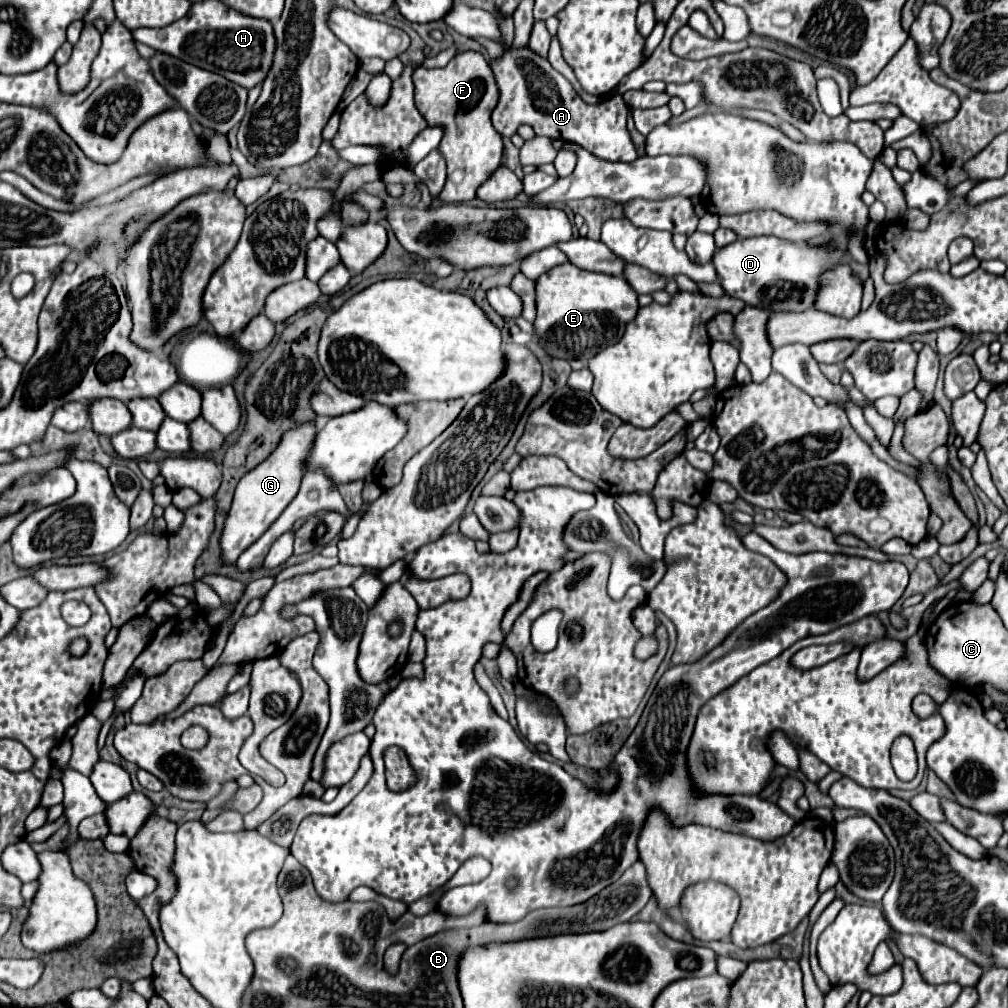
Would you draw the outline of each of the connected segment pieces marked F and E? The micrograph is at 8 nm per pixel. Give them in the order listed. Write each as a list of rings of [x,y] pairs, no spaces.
[[[477,51],[457,53],[443,69],[415,69],[413,83],[415,83],[415,105],[425,117],[427,125],[443,129],[439,151],[447,161],[447,183],[439,199],[443,203],[463,203],[475,199],[479,185],[483,185],[483,181],[487,181],[487,177],[491,177],[491,173],[501,165],[501,151],[503,151],[503,139],[491,125],[491,113],[499,101],[499,87],[495,85],[495,77],[487,59]]]
[[[563,263],[537,279],[537,319],[535,331],[539,345],[559,359],[587,361],[601,349],[615,345],[623,337],[627,321],[639,311],[637,293],[627,285],[625,277],[613,277],[583,271],[571,263]]]

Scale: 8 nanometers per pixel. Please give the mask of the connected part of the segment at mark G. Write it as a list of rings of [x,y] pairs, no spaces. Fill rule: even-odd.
[[[301,425],[297,429],[293,429],[291,433],[285,433],[279,447],[275,449],[275,453],[271,453],[271,457],[267,457],[267,461],[259,463],[253,471],[249,471],[237,485],[235,489],[235,497],[233,497],[233,507],[229,509],[225,523],[223,523],[223,531],[221,531],[221,561],[225,565],[235,563],[237,557],[251,547],[269,527],[271,523],[283,513],[283,509],[293,501],[295,493],[299,491],[299,483],[303,477],[303,463],[305,457],[311,449],[315,437],[315,427],[313,425]]]

